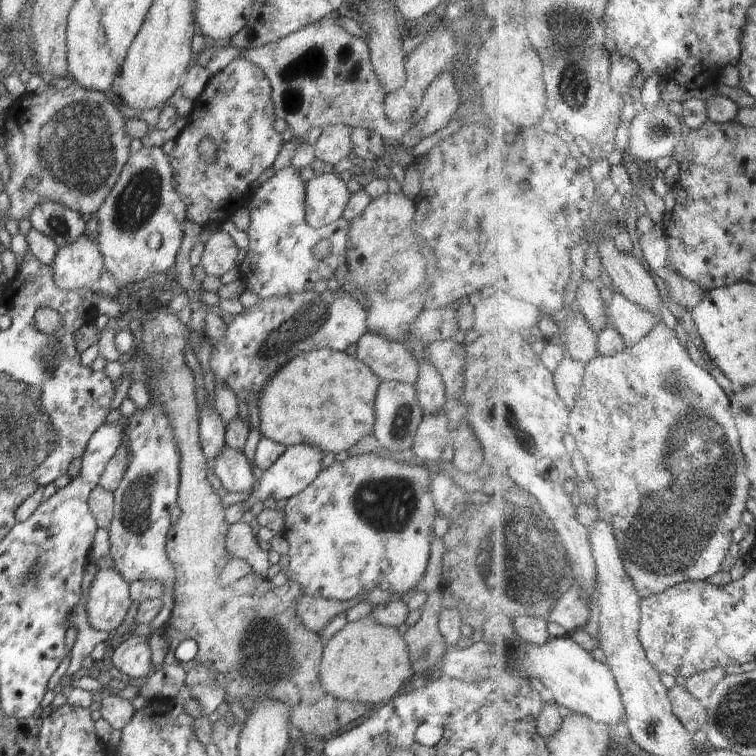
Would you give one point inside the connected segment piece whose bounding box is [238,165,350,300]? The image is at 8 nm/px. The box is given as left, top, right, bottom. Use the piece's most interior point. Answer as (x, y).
(279, 262)

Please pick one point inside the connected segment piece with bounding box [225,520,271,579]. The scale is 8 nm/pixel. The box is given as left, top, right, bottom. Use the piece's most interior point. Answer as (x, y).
(240, 542)

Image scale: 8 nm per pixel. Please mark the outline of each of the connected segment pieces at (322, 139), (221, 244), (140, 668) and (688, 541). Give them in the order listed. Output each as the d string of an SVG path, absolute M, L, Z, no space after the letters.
M344 125L324 126L313 146L316 160L334 165L346 158L352 150L351 132L352 129Z
M220 228L213 230L204 245L200 266L210 276L224 276L226 272L232 272L238 258L236 243L228 233Z
M124 636L124 641L114 650L111 663L132 680L142 682L155 671L146 636Z
M664 321L636 346L627 347L624 352L616 356L601 354L587 363L587 372L582 388L580 388L580 396L572 410L572 432L576 438L578 450L587 460L590 477L599 490L595 500L600 511L600 519L615 526L616 538L618 538L628 574L631 574L636 588L644 598L666 592L683 582L704 582L706 578L716 578L716 574L724 570L724 562L728 562L728 554L732 554L732 546L736 546L736 530L740 530L740 526L744 524L742 518L744 518L744 512L748 510L750 488L753 486L748 478L746 454L740 444L738 420L733 412L732 399L724 392L720 382L706 368L702 368L702 365L698 366L692 360L690 352L680 342L676 330L670 329Z

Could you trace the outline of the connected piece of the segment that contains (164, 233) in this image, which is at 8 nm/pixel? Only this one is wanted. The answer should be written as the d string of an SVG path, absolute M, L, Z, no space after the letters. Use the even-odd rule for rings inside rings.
M142 147L136 153L131 153L128 162L122 167L118 180L110 194L105 198L102 206L96 212L98 218L97 242L105 260L105 270L118 282L119 287L130 286L138 282L144 285L144 279L151 275L156 278L158 274L171 272L174 269L176 256L184 236L184 222L187 210L179 192L175 188L174 176L170 160L168 160L165 147ZM158 232L162 236L159 248L152 249L148 246L148 236Z

